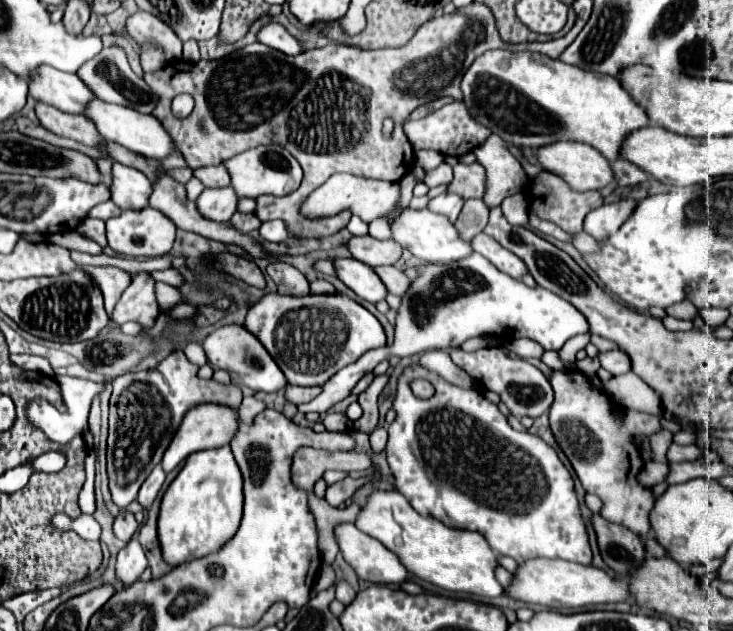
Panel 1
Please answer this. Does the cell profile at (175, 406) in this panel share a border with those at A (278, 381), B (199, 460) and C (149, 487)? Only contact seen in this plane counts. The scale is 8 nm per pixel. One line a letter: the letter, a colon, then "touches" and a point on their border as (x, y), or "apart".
A: touches (237, 384)
B: apart
C: touches (147, 477)

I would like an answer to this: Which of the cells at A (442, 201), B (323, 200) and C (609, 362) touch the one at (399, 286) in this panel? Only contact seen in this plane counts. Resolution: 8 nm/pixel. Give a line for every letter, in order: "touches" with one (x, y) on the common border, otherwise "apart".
A: apart
B: apart
C: apart

